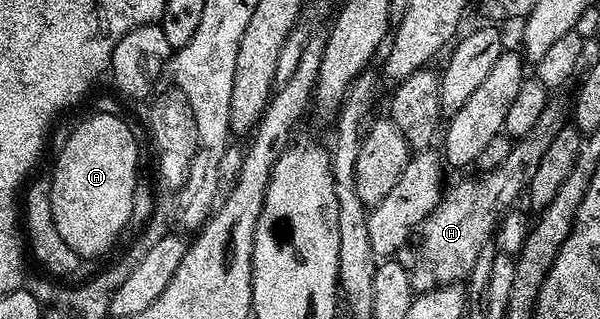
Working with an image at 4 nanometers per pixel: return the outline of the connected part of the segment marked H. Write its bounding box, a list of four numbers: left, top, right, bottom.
[421,100,569,284]

